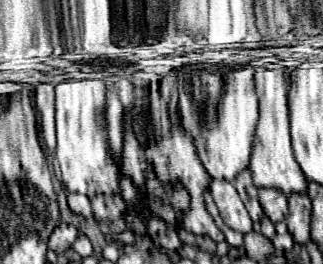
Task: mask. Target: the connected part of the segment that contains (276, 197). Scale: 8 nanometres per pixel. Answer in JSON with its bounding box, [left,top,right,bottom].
[258,189,288,223]

